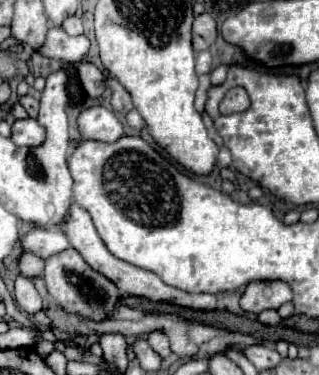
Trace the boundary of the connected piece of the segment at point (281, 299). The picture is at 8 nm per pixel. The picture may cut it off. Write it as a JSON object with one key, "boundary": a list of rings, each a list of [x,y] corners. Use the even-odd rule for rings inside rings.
{"boundary":[[[253,281],[241,295],[241,309],[247,313],[261,313],[267,309],[279,309],[291,301],[291,287],[283,281]]]}

